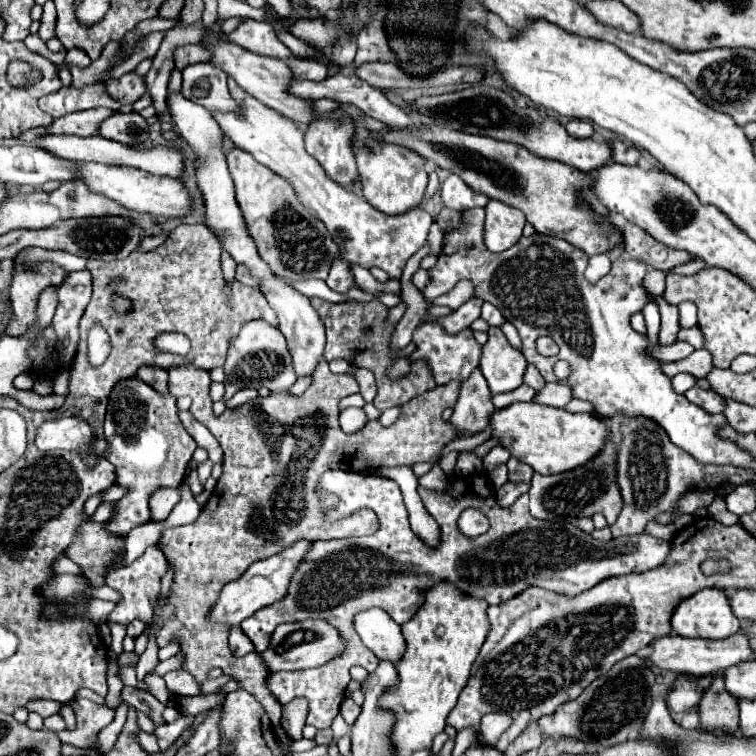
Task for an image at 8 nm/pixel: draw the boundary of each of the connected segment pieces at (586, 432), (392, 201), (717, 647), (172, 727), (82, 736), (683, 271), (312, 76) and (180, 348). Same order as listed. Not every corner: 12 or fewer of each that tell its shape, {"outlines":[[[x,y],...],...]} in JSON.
{"outlines":[[[513,403],[489,423],[541,475],[583,467],[609,439],[607,419]],[[373,133],[353,135],[361,193],[377,211],[421,203],[425,159]],[[663,637],[649,661],[685,675],[711,675],[753,661],[749,637]],[[179,711],[173,723],[159,725],[155,737],[159,751],[167,751],[195,715]],[[73,699],[77,725],[57,731],[61,743],[87,747],[115,713]],[[699,259],[687,261],[679,267],[669,269],[667,273],[679,273],[679,275],[693,275],[703,265]],[[289,59],[295,79],[323,81],[327,65],[311,59]],[[162,333],[155,346],[161,351],[186,355],[190,340],[181,333]]]}

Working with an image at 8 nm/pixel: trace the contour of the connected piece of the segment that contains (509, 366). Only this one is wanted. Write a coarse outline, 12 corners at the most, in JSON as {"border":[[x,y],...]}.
{"border":[[489,329],[479,369],[491,393],[523,383],[527,361],[507,343]]}

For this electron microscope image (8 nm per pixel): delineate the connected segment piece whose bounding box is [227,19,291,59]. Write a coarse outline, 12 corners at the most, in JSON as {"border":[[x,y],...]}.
{"border":[[245,19],[227,41],[275,59],[291,57],[271,25]]}

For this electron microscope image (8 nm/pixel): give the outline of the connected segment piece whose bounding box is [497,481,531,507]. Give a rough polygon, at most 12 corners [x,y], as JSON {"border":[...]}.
{"border":[[507,481],[499,491],[499,505],[509,507],[527,493],[529,483]]}

